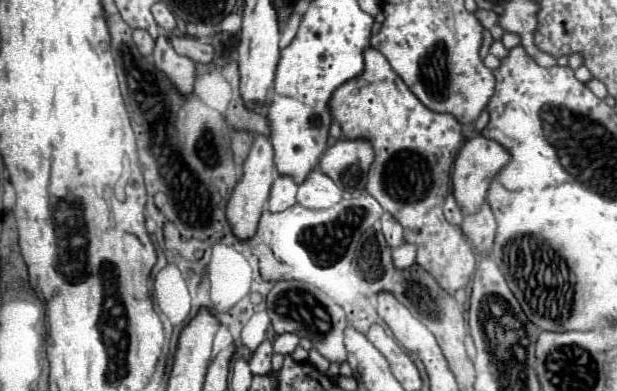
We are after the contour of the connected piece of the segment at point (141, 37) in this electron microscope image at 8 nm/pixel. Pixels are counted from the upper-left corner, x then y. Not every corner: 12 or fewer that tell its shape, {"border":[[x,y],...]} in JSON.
{"border":[[134,30],[142,56],[152,54],[154,38],[146,30]]}

